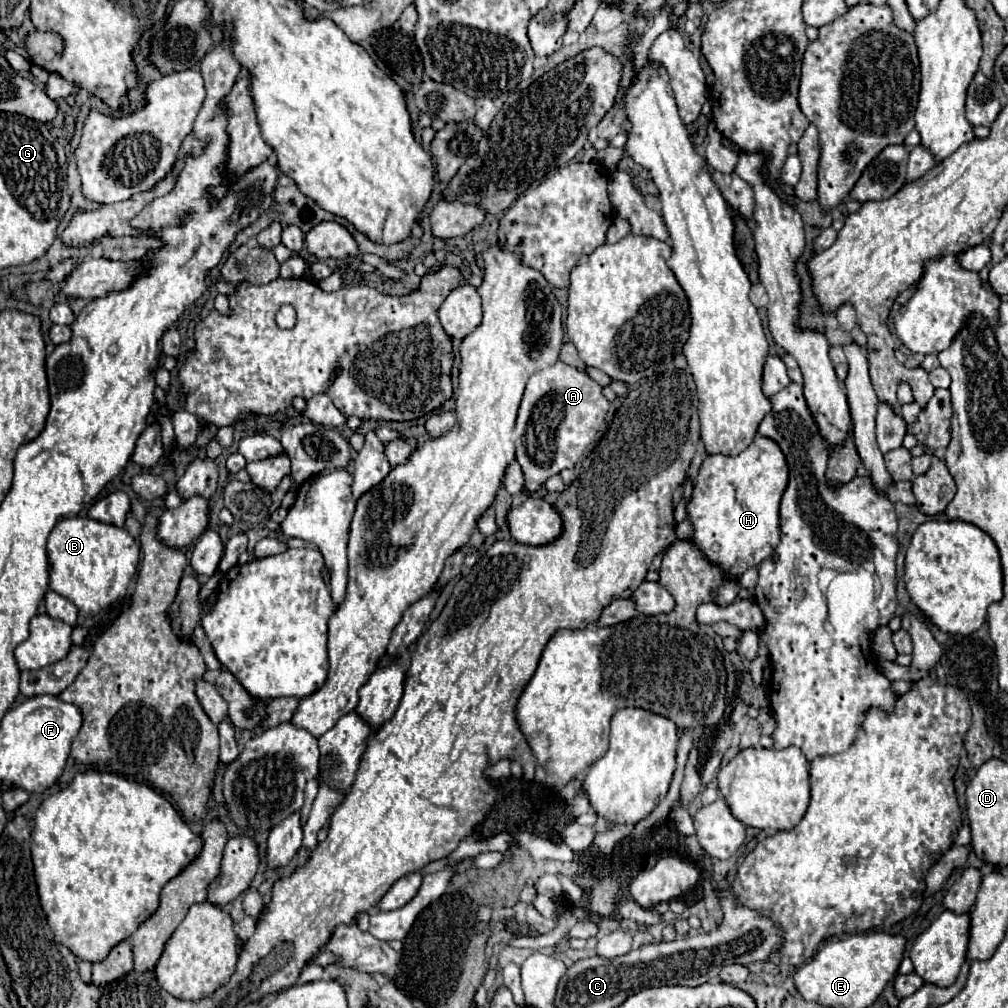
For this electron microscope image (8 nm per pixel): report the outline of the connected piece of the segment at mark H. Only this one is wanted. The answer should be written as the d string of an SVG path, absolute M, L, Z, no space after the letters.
M756 435L754 441L748 445L746 451L742 451L736 457L730 455L708 455L698 471L696 485L692 499L686 507L686 515L692 521L694 533L690 541L706 555L706 559L714 565L718 565L724 571L724 577L728 581L738 581L742 573L750 567L760 567L764 559L768 559L774 549L780 543L780 517L778 517L778 505L782 499L782 493L788 483L788 467L782 451L778 451L778 445L772 439L766 439L762 435Z

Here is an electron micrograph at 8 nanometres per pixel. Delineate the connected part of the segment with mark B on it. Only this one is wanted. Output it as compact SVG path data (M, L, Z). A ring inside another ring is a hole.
M90 517L62 519L48 537L48 559L52 565L50 589L70 599L78 615L92 617L126 593L136 573L138 553L140 547L126 529L98 523Z

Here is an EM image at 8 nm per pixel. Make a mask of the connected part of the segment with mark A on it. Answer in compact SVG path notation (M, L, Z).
M562 361L530 377L514 429L516 461L524 471L528 491L536 491L548 477L562 469L572 469L580 461L586 447L596 439L608 407L610 403L602 395L602 387L586 373Z

